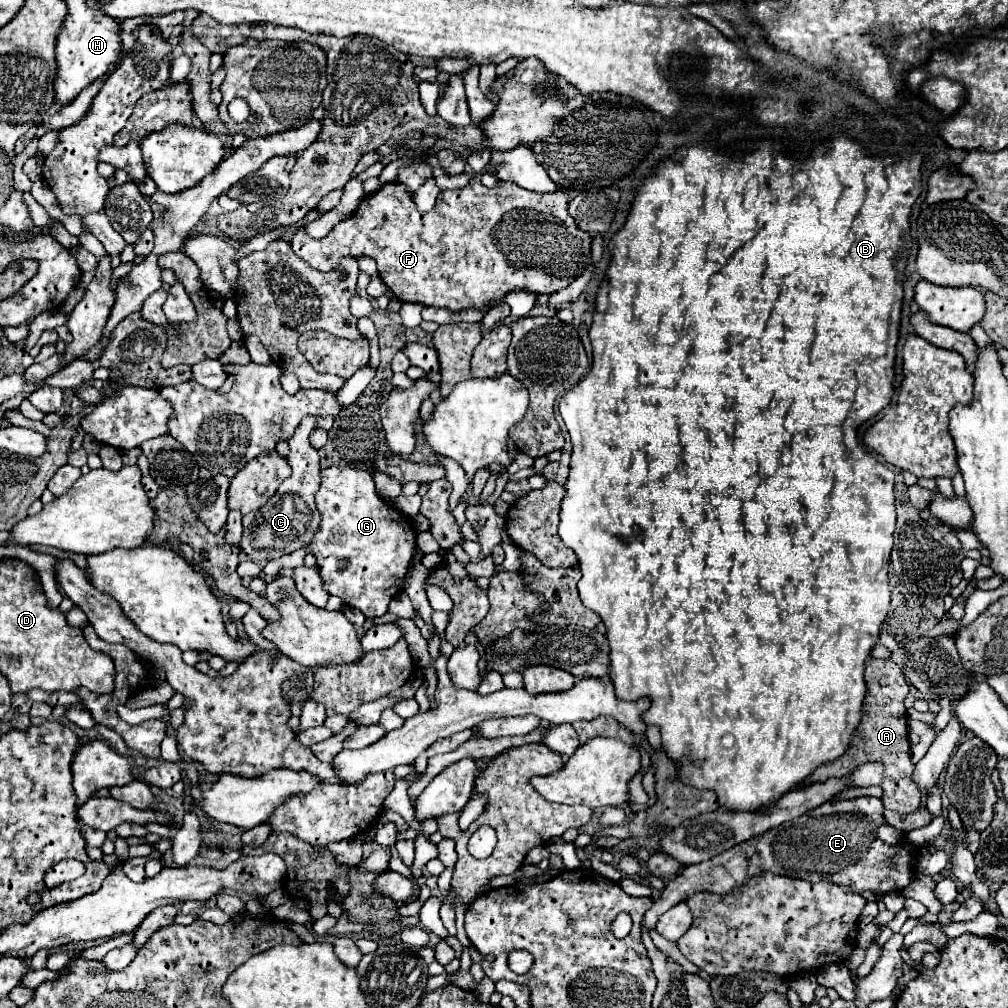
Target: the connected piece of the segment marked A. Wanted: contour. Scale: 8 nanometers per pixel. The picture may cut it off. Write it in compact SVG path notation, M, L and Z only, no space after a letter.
M868 658L866 660L866 698L862 702L862 722L856 728L856 734L848 746L848 750L832 760L820 764L804 782L802 786L810 786L816 782L826 782L828 778L844 778L850 772L854 772L858 766L866 762L880 762L884 764L884 782L880 784L882 788L882 804L886 809L900 812L900 814L912 814L916 808L920 808L920 790L916 788L912 780L912 770L914 764L910 760L910 742L908 742L908 724L906 724L906 708L904 708L904 698L908 694L908 682L900 668L892 664L890 660L876 660Z

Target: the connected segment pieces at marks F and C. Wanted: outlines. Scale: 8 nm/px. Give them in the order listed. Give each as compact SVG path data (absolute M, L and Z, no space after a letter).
M472 180L460 190L440 192L436 206L422 214L416 210L412 194L402 184L390 182L370 198L364 196L358 210L350 218L336 224L328 236L314 240L304 232L304 228L300 228L290 244L296 256L322 272L334 270L344 256L370 256L378 264L382 282L400 302L460 312L466 308L486 310L490 302L500 304L512 290L554 294L566 288L586 270L592 236L576 226L574 218L568 214L568 200L560 190L552 194L538 194L512 182L498 182L494 188L486 188L480 180Z
M312 416L304 418L296 434L288 440L290 444L288 464L292 468L292 476L284 480L284 484L280 484L280 488L268 500L268 504L264 504L264 508L260 508L258 512L246 514L242 518L244 532L242 532L240 548L252 562L266 564L268 560L274 560L276 556L284 556L288 552L294 552L296 548L304 548L306 544L310 544L314 532L320 526L320 514L314 506L314 494L320 488L320 458L308 440L314 424L316 420Z

